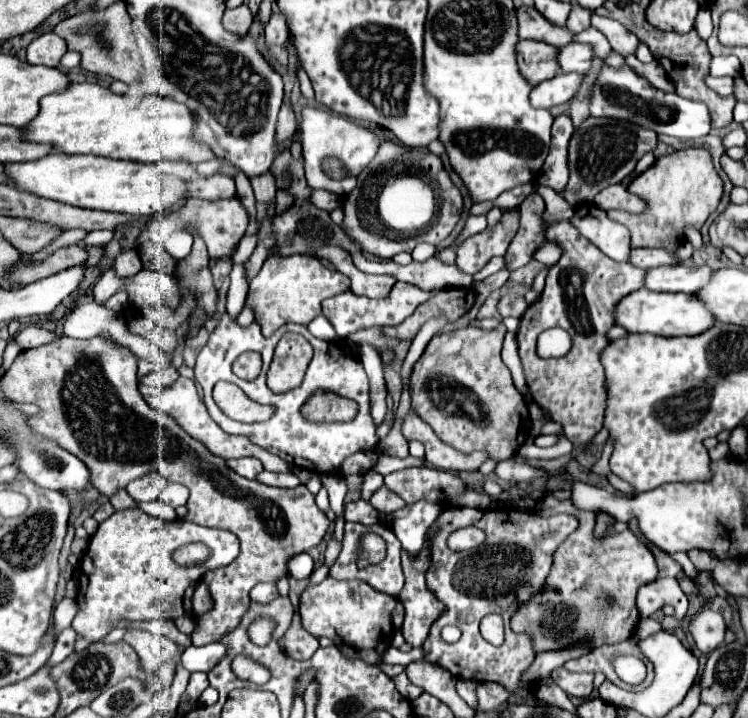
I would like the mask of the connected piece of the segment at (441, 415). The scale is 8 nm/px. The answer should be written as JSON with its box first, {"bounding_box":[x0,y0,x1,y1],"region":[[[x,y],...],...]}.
{"bounding_box":[411,323,531,461],"region":[[[501,323],[493,330],[481,330],[468,326],[461,330],[437,335],[427,343],[411,375],[411,407],[423,421],[427,421],[433,427],[435,435],[443,443],[463,453],[487,451],[495,461],[513,457],[519,451],[519,447],[525,443],[531,429],[527,403],[523,401],[523,395],[513,385],[511,371],[501,359],[501,345],[506,331],[506,327]]]}

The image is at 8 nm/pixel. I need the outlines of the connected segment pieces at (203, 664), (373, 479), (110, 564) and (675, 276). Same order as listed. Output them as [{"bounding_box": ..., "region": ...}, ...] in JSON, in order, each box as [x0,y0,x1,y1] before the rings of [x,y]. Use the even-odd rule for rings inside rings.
[{"bounding_box":[181,643,225,671],"region":[[[209,643],[209,645],[203,645],[203,647],[187,647],[183,657],[181,657],[181,663],[187,671],[211,671],[215,667],[215,663],[221,661],[221,657],[225,655],[225,647],[221,643]]]},{"bounding_box":[361,470,384,501],"region":[[[369,470],[365,473],[361,490],[362,499],[368,501],[373,493],[384,485],[383,478],[380,480],[380,477],[378,478],[377,475],[379,475],[379,473],[372,470]]]},{"bounding_box":[73,509,239,641],"region":[[[123,509],[123,511],[115,511],[109,519],[105,519],[103,523],[99,523],[97,533],[91,537],[87,551],[85,551],[85,555],[81,557],[81,571],[83,571],[83,575],[87,577],[87,587],[81,587],[81,595],[77,597],[77,607],[79,607],[79,611],[77,611],[75,619],[73,619],[73,629],[75,629],[77,633],[81,633],[83,637],[87,637],[89,641],[99,641],[101,637],[105,637],[105,635],[113,629],[113,627],[111,627],[111,623],[113,623],[113,621],[117,621],[117,619],[129,619],[129,621],[151,621],[151,619],[171,619],[171,621],[175,621],[175,619],[179,619],[179,617],[189,617],[189,619],[191,619],[191,617],[195,617],[191,597],[193,597],[197,581],[199,581],[199,579],[201,579],[204,573],[208,570],[229,565],[235,560],[239,552],[239,539],[237,539],[233,533],[223,531],[223,529],[209,529],[209,527],[201,527],[201,525],[189,523],[189,521],[161,521],[161,519],[153,517],[153,515],[143,513],[141,509]],[[189,543],[205,543],[205,545],[207,545],[207,547],[211,550],[211,557],[202,564],[197,563],[197,565],[191,565],[191,567],[181,567],[181,565],[173,559],[173,553],[175,553],[177,549],[181,549],[183,545],[189,545]]]},{"bounding_box":[645,265,713,295],"region":[[[675,265],[675,267],[657,267],[647,273],[645,287],[651,291],[681,291],[695,295],[709,283],[713,277],[713,269],[709,267],[689,267],[689,265]]]}]

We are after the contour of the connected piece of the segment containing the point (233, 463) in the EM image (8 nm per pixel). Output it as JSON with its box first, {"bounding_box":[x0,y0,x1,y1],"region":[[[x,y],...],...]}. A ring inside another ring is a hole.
{"bounding_box":[229,457,263,479],"region":[[[241,457],[241,459],[229,459],[229,467],[233,467],[235,473],[247,477],[247,479],[257,479],[257,475],[263,471],[263,465],[255,457]]]}

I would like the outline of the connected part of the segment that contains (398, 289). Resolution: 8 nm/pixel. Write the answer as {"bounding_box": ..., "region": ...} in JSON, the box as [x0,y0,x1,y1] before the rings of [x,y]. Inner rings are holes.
{"bounding_box":[323,281,433,339],"region":[[[397,281],[391,289],[391,293],[387,297],[381,297],[381,299],[369,299],[369,297],[359,297],[351,291],[345,291],[337,297],[331,297],[331,299],[325,299],[323,301],[323,315],[329,319],[329,323],[333,325],[335,333],[339,339],[347,339],[351,333],[359,331],[359,329],[367,329],[367,327],[373,327],[373,325],[399,325],[405,317],[409,317],[417,305],[425,303],[429,297],[433,297],[433,293],[427,293],[427,291],[421,291],[419,287],[411,285],[411,283],[401,283]]]}

